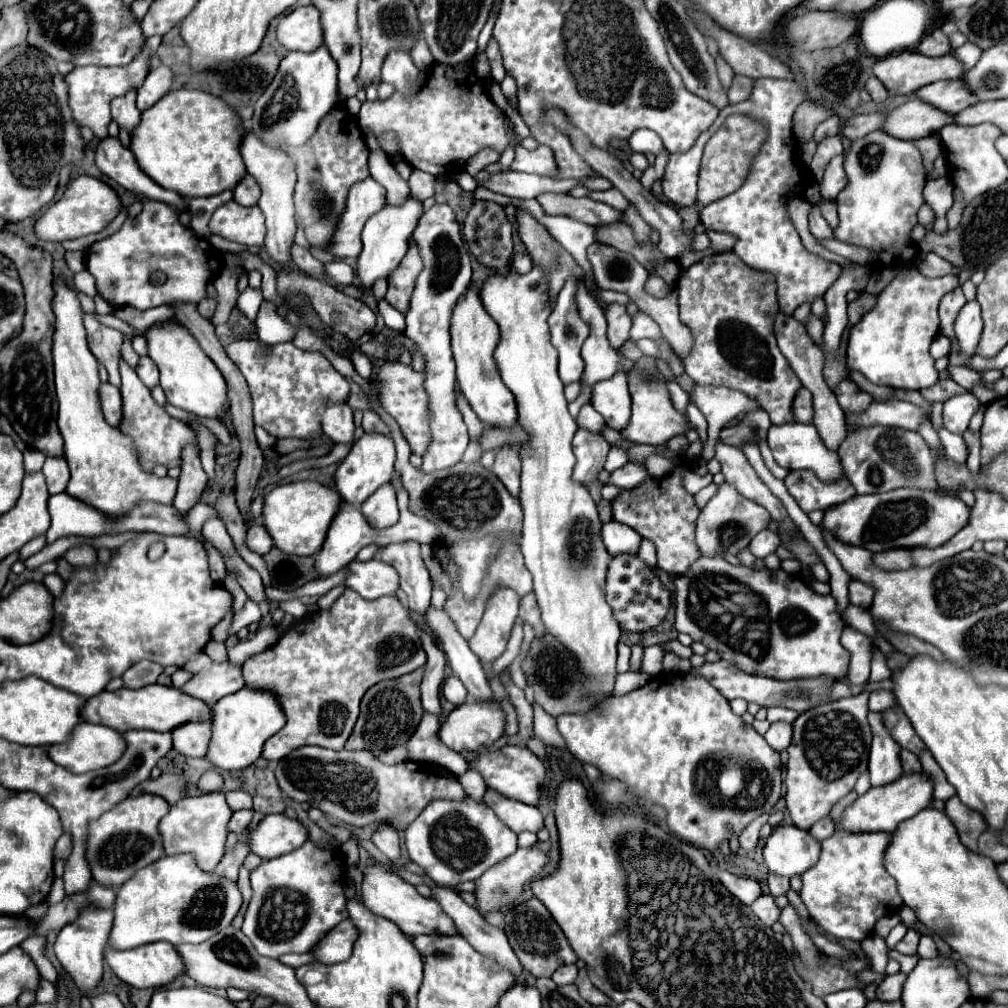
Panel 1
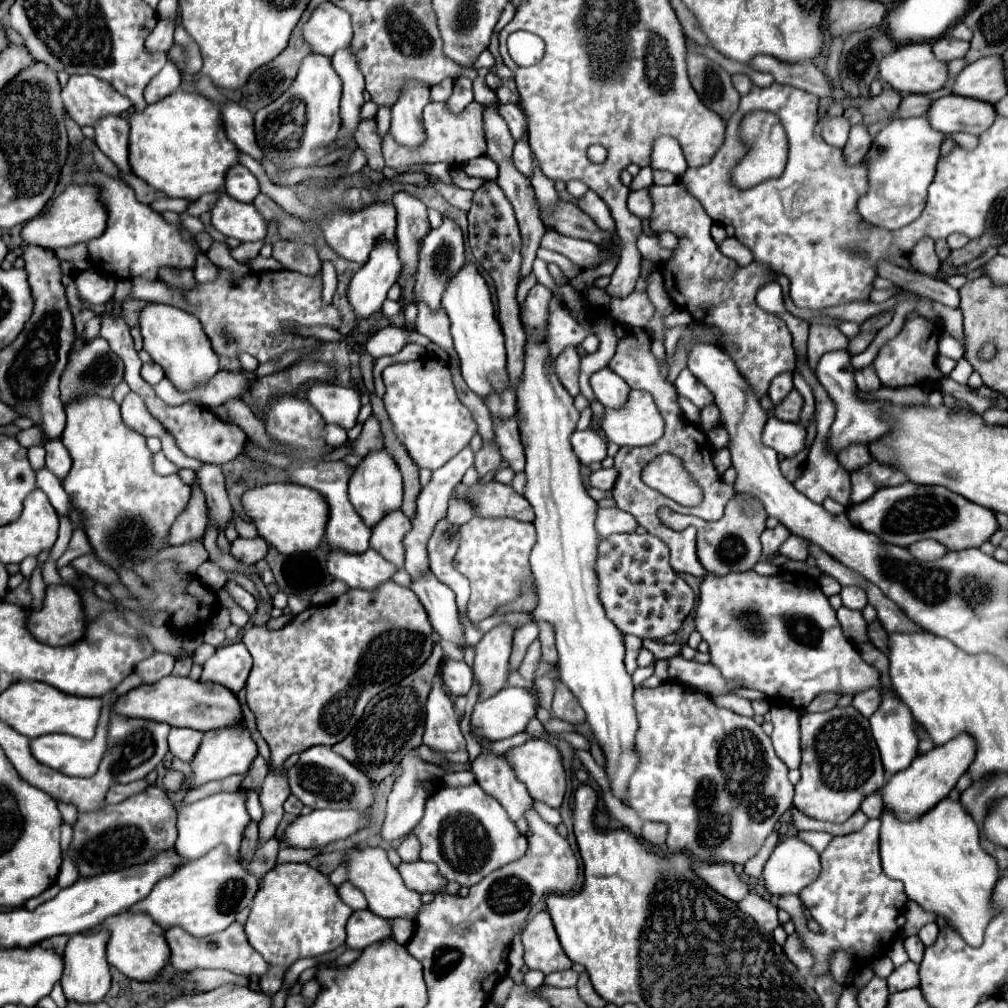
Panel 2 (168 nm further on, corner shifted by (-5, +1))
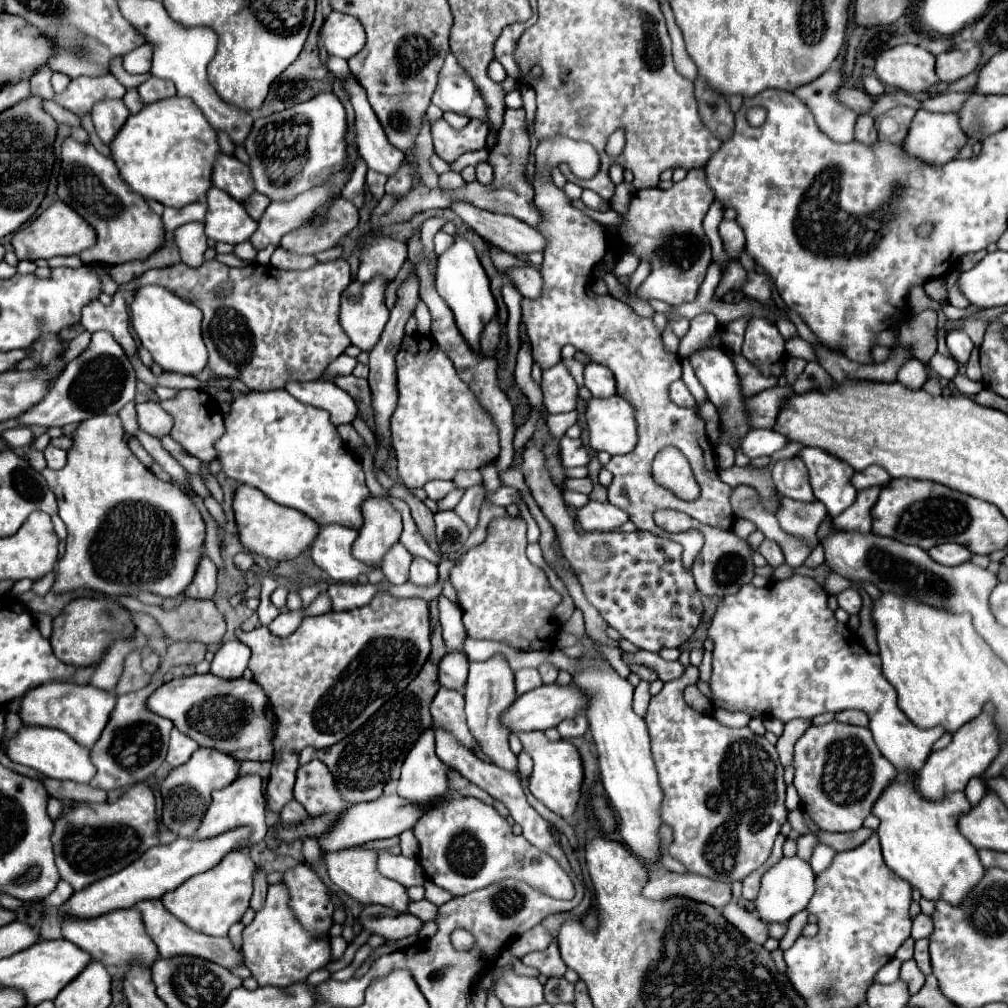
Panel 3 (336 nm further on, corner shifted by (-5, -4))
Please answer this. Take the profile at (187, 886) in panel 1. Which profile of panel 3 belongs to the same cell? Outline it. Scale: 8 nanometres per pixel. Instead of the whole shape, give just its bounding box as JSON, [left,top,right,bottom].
[160,851,256,935]

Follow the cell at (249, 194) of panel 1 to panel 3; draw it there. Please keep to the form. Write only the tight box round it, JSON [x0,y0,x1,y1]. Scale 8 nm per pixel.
[212,153,254,203]

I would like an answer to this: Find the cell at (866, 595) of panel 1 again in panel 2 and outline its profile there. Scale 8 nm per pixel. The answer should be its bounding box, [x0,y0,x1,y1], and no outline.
[840,586,868,610]

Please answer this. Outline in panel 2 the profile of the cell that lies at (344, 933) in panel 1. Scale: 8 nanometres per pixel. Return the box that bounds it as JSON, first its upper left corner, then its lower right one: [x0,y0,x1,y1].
[346,908,392,950]

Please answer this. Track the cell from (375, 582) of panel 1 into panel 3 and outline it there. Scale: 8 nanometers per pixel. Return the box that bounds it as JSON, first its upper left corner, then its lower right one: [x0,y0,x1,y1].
[310,525,374,583]

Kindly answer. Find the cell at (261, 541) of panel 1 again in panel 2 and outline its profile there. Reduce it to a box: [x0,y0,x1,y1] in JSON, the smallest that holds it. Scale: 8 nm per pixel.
[230,538,268,564]

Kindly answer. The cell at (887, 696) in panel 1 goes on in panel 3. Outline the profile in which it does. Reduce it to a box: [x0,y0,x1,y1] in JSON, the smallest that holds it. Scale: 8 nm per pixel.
[836,709,868,727]

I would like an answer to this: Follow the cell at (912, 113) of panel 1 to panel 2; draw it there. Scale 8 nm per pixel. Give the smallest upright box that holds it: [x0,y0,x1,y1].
[926,94,998,136]

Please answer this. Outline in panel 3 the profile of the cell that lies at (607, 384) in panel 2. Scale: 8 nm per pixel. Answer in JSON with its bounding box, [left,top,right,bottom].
[584,363,616,397]

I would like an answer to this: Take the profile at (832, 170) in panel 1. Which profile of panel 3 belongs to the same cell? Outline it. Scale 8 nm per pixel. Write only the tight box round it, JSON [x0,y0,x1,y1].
[854,117,876,145]

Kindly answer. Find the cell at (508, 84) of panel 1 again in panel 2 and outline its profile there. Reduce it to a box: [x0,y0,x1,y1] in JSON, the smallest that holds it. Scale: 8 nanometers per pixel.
[512,140,532,176]

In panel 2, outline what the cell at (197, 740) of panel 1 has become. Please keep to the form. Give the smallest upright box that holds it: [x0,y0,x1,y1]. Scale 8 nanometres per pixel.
[168,728,204,762]

